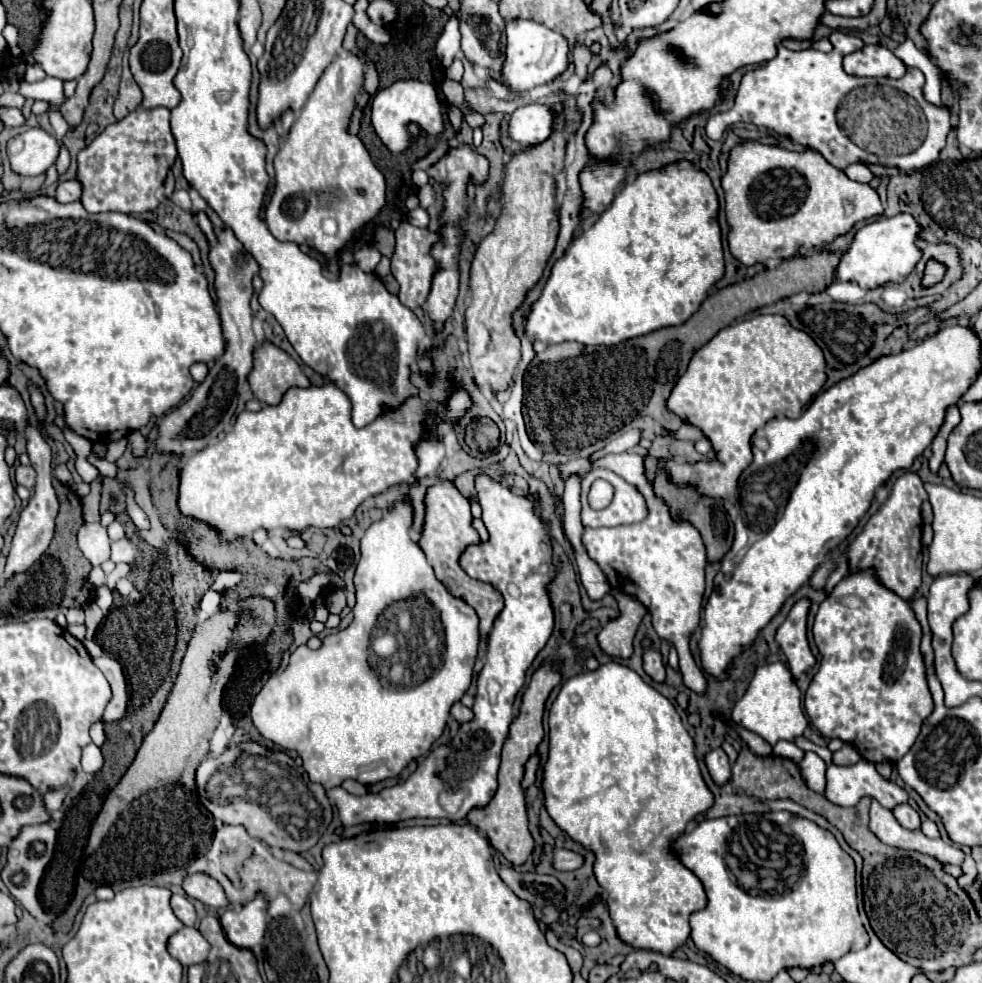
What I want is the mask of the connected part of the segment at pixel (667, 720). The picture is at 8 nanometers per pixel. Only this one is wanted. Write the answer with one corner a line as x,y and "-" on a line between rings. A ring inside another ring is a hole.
608,661
608,663
600,665
596,671
582,671
578,675
570,677
562,685
562,689
550,709
550,753
544,763
544,799
546,799
546,809
548,809
550,817
556,821
556,825
562,831
566,831
574,841
578,841
584,847
594,851
594,855
596,855
594,873
606,895
606,905
608,905
610,919
612,919
618,939
622,943
626,943
628,947
656,951
662,955
672,955
680,945
684,945
686,939
690,937
688,917
690,917
690,913
706,907
706,893
702,889
700,879
672,855
670,843
674,841
674,837
678,837
684,831
688,821
692,821
696,815
700,815
712,807
714,797
708,791
708,787
700,775
700,767
698,767
698,761
694,755
694,741
688,735
686,727
682,725
680,715
676,713
674,705
660,691
656,691
650,683
646,683
636,671
632,671
626,665
620,665
616,661

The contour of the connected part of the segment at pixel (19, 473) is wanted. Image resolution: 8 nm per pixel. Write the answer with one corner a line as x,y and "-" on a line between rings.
16,465
16,483
24,485
26,489
32,489
36,485
36,471
30,465

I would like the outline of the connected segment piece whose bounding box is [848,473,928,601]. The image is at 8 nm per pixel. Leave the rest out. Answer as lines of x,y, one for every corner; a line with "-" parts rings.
906,473
902,475
892,489
892,495
886,499
882,509
870,517
864,531
850,543
848,559
850,571
876,567
878,579
898,593
902,599
910,601
920,587
922,571
922,515
920,505
928,499
920,475

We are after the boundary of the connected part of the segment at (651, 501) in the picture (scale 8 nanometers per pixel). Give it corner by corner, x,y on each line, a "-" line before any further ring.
620,453
620,455
604,455
604,457
598,457
598,459
592,459
592,457
582,457
582,459
572,459
568,463
562,463
558,465
558,471
560,471
560,477
562,479
568,479
570,475
578,475
580,479
586,477
586,473
590,473
592,469
596,467
602,467
602,469
610,469
614,471
616,475
620,475
622,479
626,479
628,483
636,485
646,501
648,501
648,511
650,515
640,521
640,523
632,523
632,525
620,525
620,527
584,527
584,535
582,535
582,545
588,553
588,557
592,561
598,563
598,567
604,571
604,575
608,577
608,583
610,587
618,589
618,591
624,591
626,593
626,587
624,587
624,581
630,581
634,587
632,591
632,597
638,599
652,615
652,625
654,625
654,631
658,633
660,639
668,639
674,643
676,651
678,651
678,659
680,659
680,673
684,677
684,685
690,687
692,691
696,693
704,693
706,691
706,679
702,677
702,671
696,667
692,655
690,655
690,635
694,629
698,629
700,625
700,607
702,607
702,601
704,601
704,569
708,565
708,559
706,559
706,547
704,547
704,541
698,533
698,529
690,523
690,521
682,521
682,519
676,519
672,517
672,511
670,507
666,505
666,501
662,497
656,497
654,489
652,489
652,483
648,481
646,473
644,473
644,455
638,455
638,453

